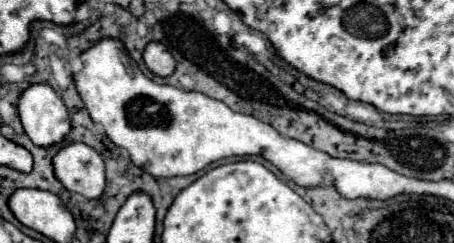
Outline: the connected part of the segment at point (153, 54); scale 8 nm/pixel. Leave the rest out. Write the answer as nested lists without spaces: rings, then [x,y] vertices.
[[[148,43],[146,45],[146,49],[144,49],[144,63],[158,77],[168,77],[176,69],[174,57],[170,55],[170,51],[162,43]]]

